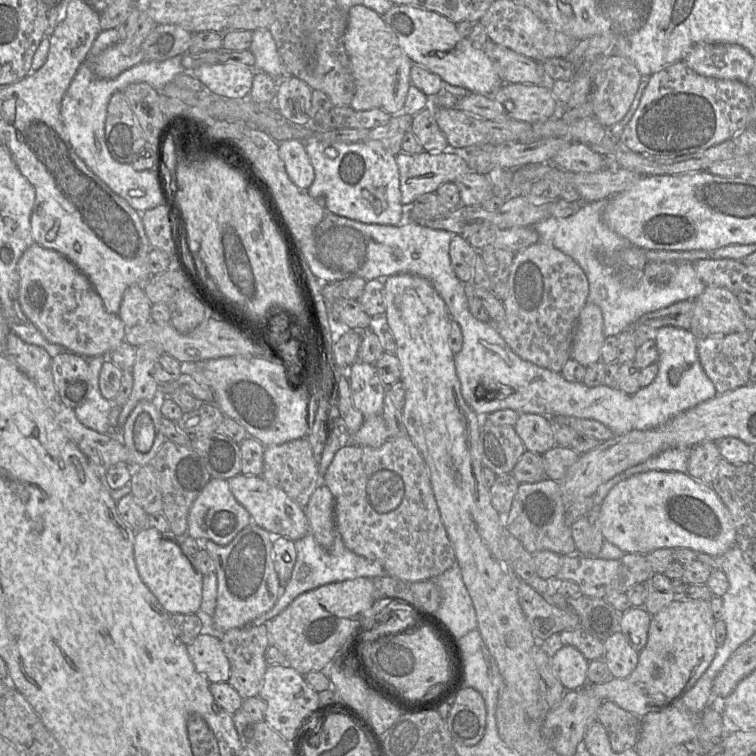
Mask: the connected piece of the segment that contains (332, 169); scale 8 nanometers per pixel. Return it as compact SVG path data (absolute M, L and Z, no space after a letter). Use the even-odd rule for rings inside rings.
M302 142L314 168L314 180L307 192L327 212L365 224L399 225L406 220L396 157L381 142ZM328 147L337 151L335 158L326 155Z

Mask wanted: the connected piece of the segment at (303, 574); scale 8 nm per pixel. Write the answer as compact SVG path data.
M311 530L301 539L295 541L297 552L296 562L290 579L282 587L281 594L274 606L256 618L251 625L262 625L279 615L291 602L304 592L316 589L329 583L342 582L356 578L369 578L389 576L378 561L369 560L347 549L339 534L336 533L331 549L321 547Z

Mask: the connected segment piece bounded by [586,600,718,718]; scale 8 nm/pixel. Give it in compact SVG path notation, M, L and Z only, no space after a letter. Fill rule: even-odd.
M675 600L668 607L652 616L647 643L639 653L639 660L635 670L627 678L611 678L602 684L587 683L586 685L602 701L612 701L620 708L640 718L650 712L658 712L670 707L696 684L713 661L718 648L714 638L715 622L710 601Z

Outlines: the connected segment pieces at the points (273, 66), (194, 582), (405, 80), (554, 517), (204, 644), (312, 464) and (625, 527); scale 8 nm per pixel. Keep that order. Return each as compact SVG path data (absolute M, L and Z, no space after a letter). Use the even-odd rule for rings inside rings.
M257 29L252 33L249 50L255 58L253 70L263 71L275 78L281 70L281 58L269 29Z
M146 527L143 530L139 531L135 535L134 540L134 559L136 563L136 567L139 573L141 580L144 584L149 588L152 594L156 597L159 604L163 607L163 609L169 614L196 614L200 610L201 602L202 602L202 590L203 590L203 574L199 570L194 555L191 555L187 548L184 546L184 543L178 544L175 540L170 540L169 538L164 537L157 529L152 527Z
M363 5L350 8L347 13L345 49L356 85L350 107L355 111L379 109L392 116L402 113L412 84L413 62L399 46L394 33L383 17Z
M545 478L539 482L522 483L519 484L509 513L504 516L504 527L531 554L543 550L553 551L560 556L579 554L571 528L564 523L565 511L559 481Z
M208 633L199 634L187 645L188 655L196 670L210 683L227 682L230 663L219 638Z
M306 438L265 447L262 477L271 485L282 489L302 508L307 506L311 495L321 483L319 464Z
M651 470L634 474L629 478L617 483L611 488L611 490L601 503L600 527L605 541L614 544L625 553L640 553L646 555L660 548L690 548L697 553L702 552L709 554L713 557L718 557L736 544L736 533L731 515L726 506L721 501L720 497L715 492L715 490L711 487L711 485L704 484L694 479L688 473L678 471Z

